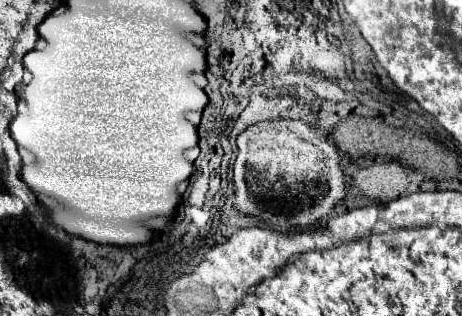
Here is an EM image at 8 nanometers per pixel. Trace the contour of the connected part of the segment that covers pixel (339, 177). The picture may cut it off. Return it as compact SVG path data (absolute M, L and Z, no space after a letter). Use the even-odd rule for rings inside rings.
M263 121L251 125L237 137L237 159L233 163L233 183L235 183L235 207L245 215L255 215L265 219L277 231L289 231L291 227L307 227L323 217L333 209L335 203L343 201L347 195L343 183L343 167L339 163L339 151L327 137L303 123L303 121Z

